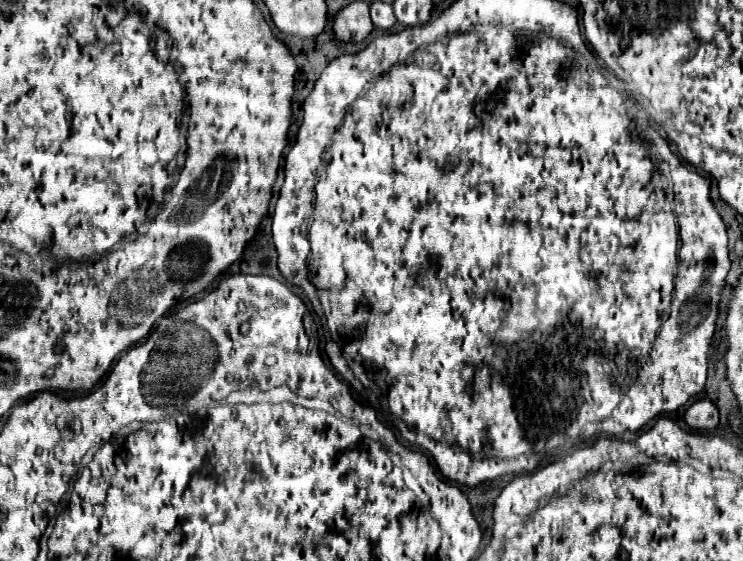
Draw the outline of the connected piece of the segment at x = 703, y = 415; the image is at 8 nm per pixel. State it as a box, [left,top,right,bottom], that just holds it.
[684,399,718,431]

